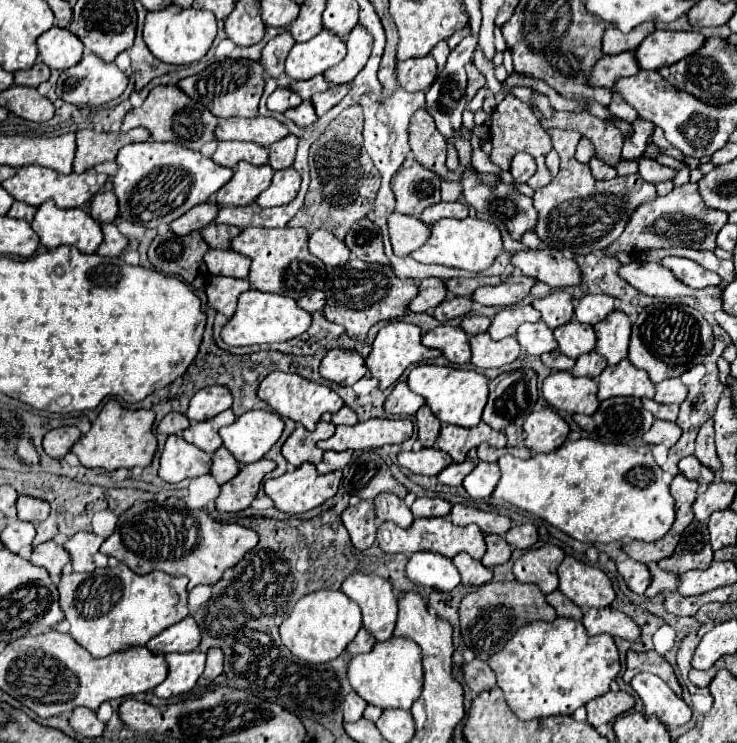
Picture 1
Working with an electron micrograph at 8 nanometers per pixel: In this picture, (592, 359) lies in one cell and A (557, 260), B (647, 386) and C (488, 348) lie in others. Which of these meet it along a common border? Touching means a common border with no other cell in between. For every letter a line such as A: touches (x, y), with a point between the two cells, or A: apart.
A: apart
B: touches (602, 370)
C: apart

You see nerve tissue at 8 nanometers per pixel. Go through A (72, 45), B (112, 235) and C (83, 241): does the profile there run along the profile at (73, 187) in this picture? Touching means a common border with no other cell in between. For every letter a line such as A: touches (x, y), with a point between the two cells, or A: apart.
A: apart
B: apart
C: touches (58, 206)

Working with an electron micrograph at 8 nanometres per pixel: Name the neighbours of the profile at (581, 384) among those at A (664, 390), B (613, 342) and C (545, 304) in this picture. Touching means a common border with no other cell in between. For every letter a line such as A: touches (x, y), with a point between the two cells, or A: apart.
A: apart
B: apart
C: apart

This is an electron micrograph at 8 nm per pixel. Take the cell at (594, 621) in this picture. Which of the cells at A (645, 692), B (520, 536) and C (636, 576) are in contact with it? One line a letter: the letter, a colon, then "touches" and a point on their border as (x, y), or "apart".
A: apart
B: apart
C: apart

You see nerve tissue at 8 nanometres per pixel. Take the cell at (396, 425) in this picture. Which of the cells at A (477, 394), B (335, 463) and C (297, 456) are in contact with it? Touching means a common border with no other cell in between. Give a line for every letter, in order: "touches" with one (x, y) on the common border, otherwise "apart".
A: apart
B: touches (340, 451)
C: touches (325, 439)

